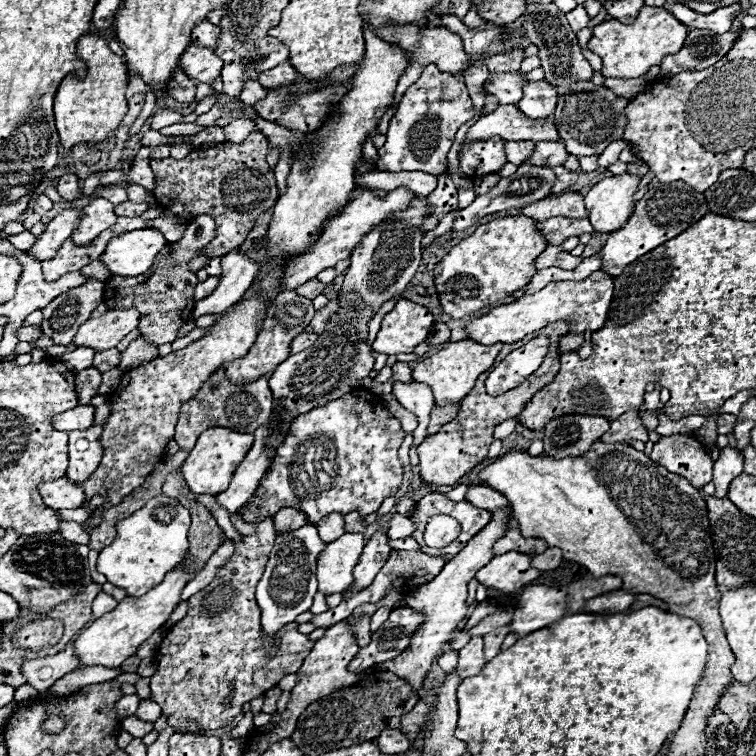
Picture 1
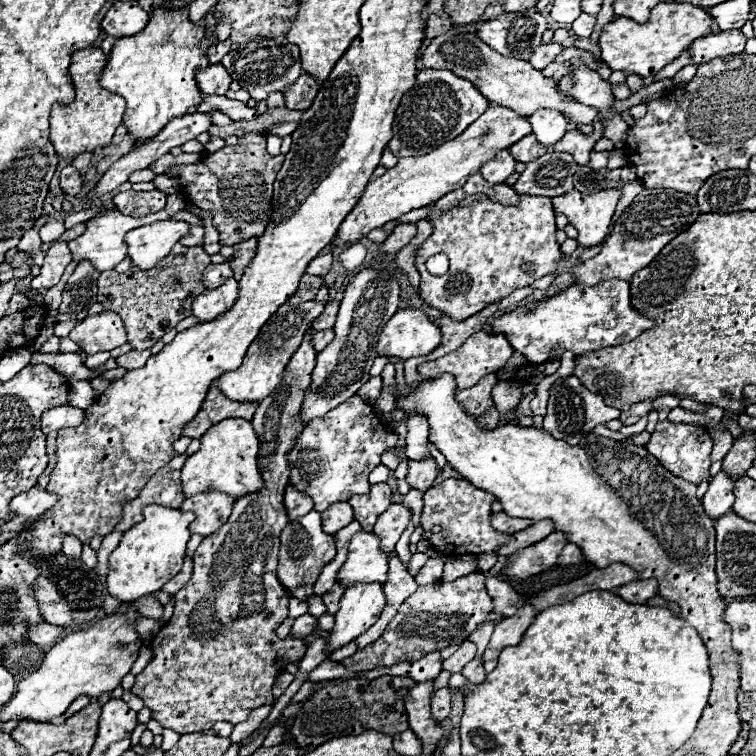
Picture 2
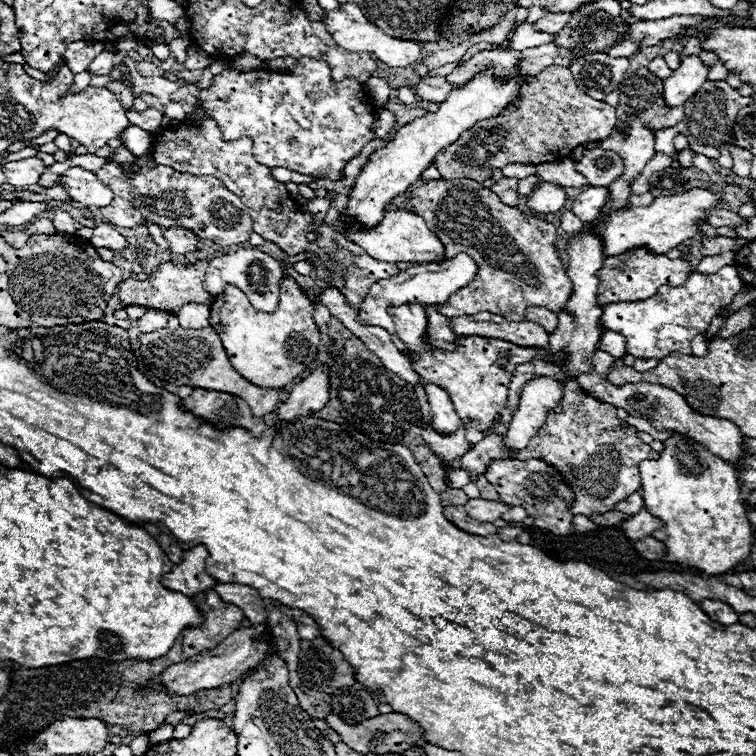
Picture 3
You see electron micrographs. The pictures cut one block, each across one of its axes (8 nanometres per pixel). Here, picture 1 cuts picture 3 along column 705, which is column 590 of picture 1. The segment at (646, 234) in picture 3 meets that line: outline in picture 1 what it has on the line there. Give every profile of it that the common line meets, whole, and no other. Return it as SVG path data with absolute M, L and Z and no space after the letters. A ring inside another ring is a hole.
M622 174L604 178L592 186L584 198L588 218L594 226L594 232L608 234L624 226L624 222L634 212L632 196L638 190L640 176Z

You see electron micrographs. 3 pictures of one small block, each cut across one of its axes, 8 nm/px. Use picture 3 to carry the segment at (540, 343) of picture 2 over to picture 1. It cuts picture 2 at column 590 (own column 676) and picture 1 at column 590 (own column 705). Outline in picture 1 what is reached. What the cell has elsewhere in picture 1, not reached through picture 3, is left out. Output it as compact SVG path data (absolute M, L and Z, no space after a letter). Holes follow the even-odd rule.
M596 270L586 280L550 282L540 292L536 292L532 296L522 296L520 300L516 300L512 304L496 306L488 314L474 318L466 326L466 334L470 340L474 340L478 344L496 344L496 342L514 344L514 342L522 340L526 334L542 330L554 322L566 322L568 334L584 334L586 330L596 332L606 322L612 296L614 296L614 278L604 274L602 270Z

